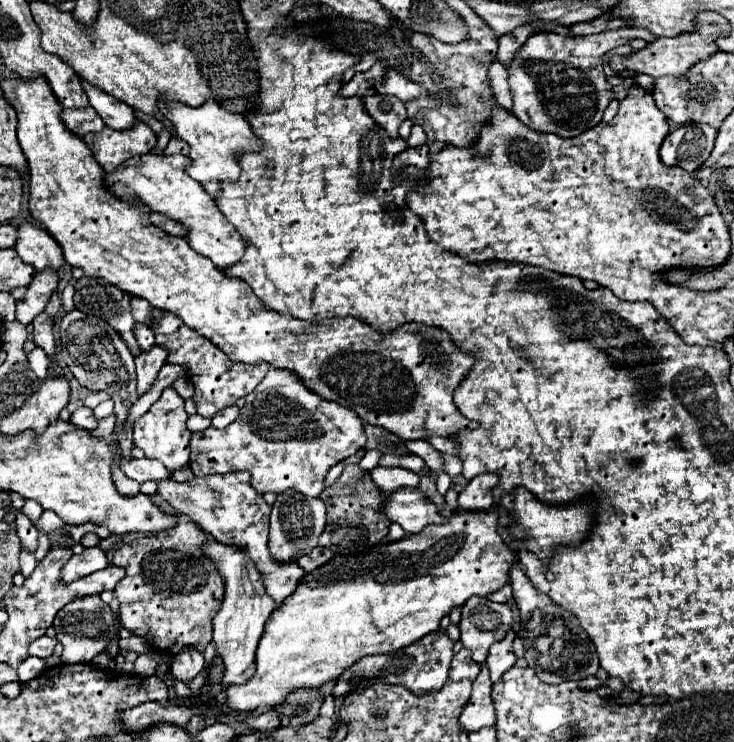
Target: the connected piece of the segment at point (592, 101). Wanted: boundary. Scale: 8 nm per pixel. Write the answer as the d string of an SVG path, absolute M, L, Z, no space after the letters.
M635 27L587 37L533 33L509 67L513 115L537 133L555 133L559 137L577 137L595 127L613 101L613 89L603 73L603 55L633 39L655 39L655 35Z

